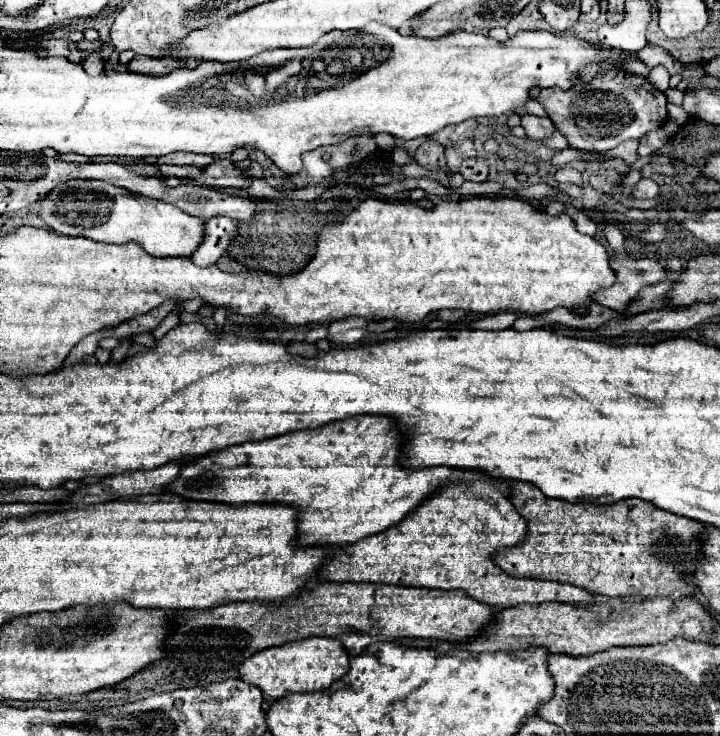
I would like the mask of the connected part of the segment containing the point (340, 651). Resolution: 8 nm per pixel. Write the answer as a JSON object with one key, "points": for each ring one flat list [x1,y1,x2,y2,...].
{"points":[[308,637,302,641,290,641,262,649,254,653,250,659,244,659,238,669,242,681,262,687,262,691,268,697,278,699,288,693,312,693,312,691,328,689,330,683,346,675,346,671,350,669,350,657,338,639]]}

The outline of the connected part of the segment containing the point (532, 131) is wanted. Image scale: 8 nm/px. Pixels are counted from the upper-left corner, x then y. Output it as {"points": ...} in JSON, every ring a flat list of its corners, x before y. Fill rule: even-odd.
{"points":[[524,115,522,117,522,127,524,127,524,135,526,139,544,139,548,137,556,127,550,123,550,119,546,117,534,117,534,115]]}

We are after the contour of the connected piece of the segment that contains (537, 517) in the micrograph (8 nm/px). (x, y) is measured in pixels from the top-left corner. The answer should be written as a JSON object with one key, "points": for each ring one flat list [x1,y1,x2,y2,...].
{"points":[[516,481,510,483,510,501,516,507,516,511,524,517,528,533,520,545,500,549,492,557,494,563,508,575,560,581,606,597,680,599,680,597,690,597,694,593,694,585,690,577,694,573,694,567,698,565,698,559,702,557,698,551,700,543,696,541,694,535,704,531,702,523,658,509,652,503,640,499,622,499,606,505,592,501,570,503,562,499,548,499,532,483,516,483]]}

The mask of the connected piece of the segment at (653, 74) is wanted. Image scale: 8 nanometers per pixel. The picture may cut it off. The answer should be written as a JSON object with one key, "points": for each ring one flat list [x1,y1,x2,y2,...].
{"points":[[658,65,658,67,650,69,650,83,652,83,658,91,666,91,666,89,668,89,668,79,670,79,670,73,666,71,666,67]]}

